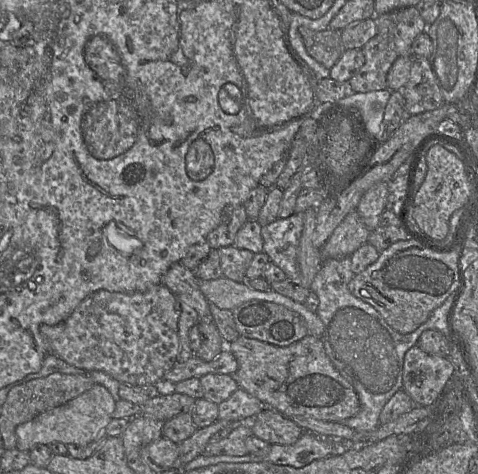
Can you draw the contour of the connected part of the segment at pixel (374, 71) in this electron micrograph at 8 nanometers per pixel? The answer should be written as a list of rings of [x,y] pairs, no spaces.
[[[414,6],[394,10],[383,15],[375,15],[374,20],[377,33],[362,47],[365,62],[348,81],[348,88],[352,92],[365,93],[386,89],[387,74],[393,63],[399,57],[414,56],[412,43],[419,34],[427,29],[426,22]]]

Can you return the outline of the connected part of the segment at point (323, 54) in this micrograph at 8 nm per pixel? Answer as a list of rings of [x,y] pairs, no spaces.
[[[301,26],[299,33],[308,54],[328,69],[332,68],[346,50],[341,42],[340,31],[314,31]]]

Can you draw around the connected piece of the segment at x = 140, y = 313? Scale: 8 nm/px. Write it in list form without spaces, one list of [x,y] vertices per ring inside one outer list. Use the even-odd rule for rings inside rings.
[[[157,284],[147,291],[122,293],[109,290],[98,290],[88,295],[83,301],[74,309],[72,314],[63,322],[57,325],[42,325],[40,327],[41,334],[47,343],[48,354],[53,353],[66,363],[83,369],[84,371],[102,371],[119,383],[125,383],[132,386],[155,385],[158,383],[164,374],[168,372],[176,364],[179,353],[179,336],[178,336],[178,320],[179,315],[175,309],[176,296],[163,284]]]

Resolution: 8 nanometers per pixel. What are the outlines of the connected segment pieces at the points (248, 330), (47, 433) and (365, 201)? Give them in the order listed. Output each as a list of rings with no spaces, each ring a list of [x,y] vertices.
[[[250,300],[232,311],[240,336],[287,347],[309,335],[304,318],[280,304]]]
[[[99,384],[58,407],[37,415],[32,420],[22,423],[16,428],[17,447],[21,451],[30,451],[40,444],[49,445],[54,442],[86,446],[102,433],[113,417],[116,401],[106,387]]]
[[[379,182],[369,188],[359,201],[356,211],[369,232],[379,226],[387,202],[388,190],[389,182]]]

